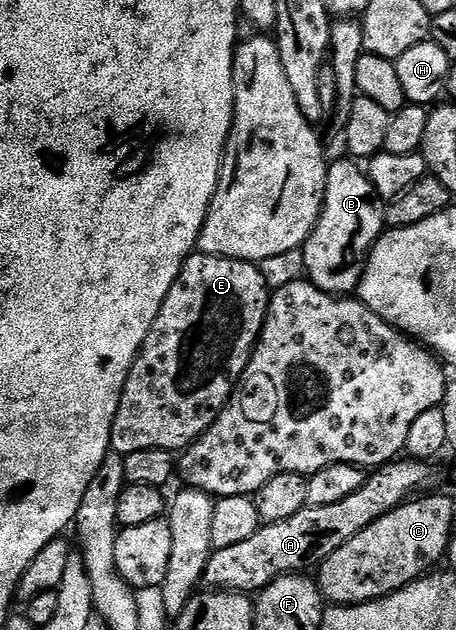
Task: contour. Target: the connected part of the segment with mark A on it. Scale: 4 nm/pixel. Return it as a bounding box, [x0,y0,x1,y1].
[203,460,432,595]

